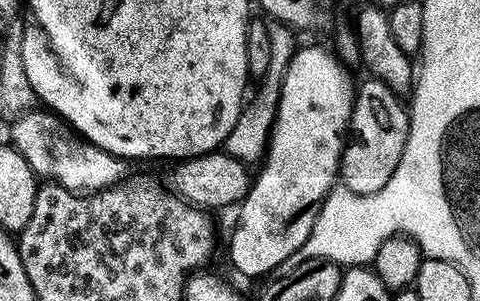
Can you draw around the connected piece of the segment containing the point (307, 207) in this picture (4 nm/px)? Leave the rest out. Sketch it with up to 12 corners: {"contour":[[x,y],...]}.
{"contour":[[300,48],[231,237],[247,277],[290,262],[337,184],[353,106]]}

